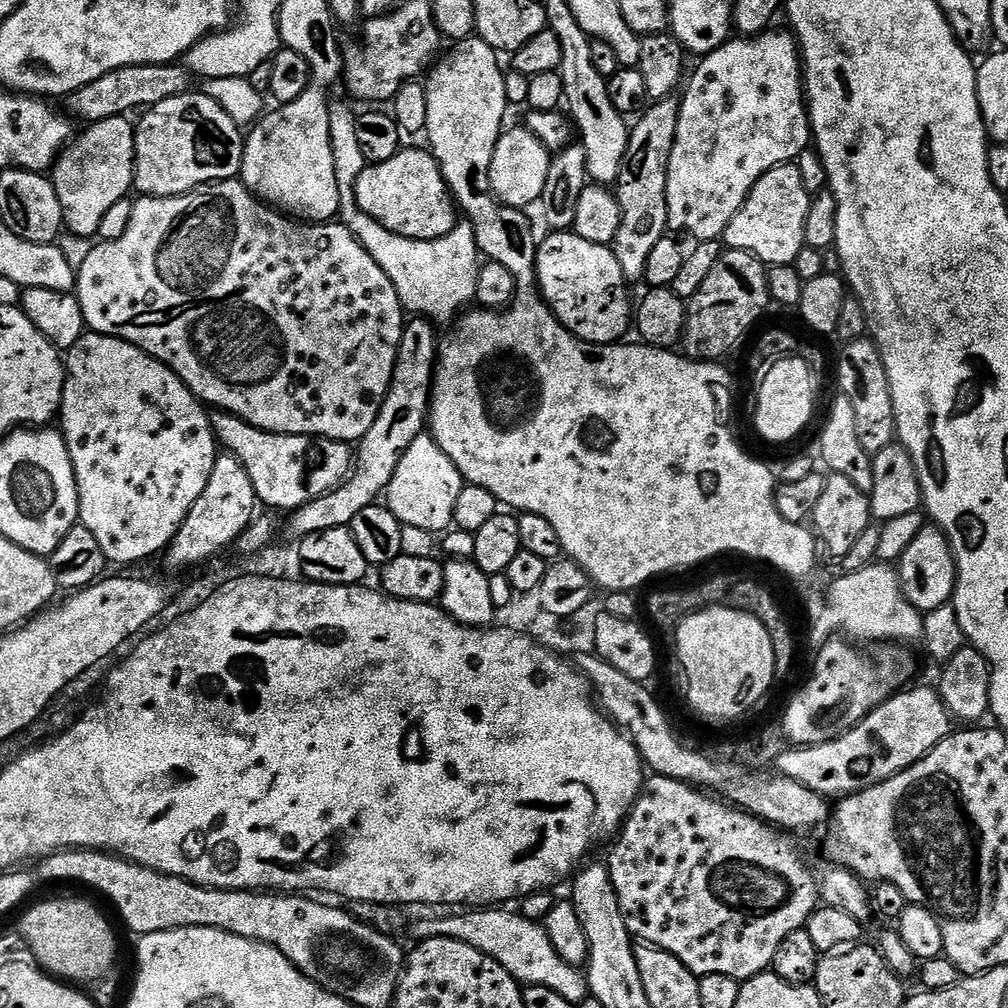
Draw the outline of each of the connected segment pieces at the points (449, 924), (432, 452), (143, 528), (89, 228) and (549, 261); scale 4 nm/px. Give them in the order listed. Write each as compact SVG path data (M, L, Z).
M480 906L475 910L460 910L457 916L436 916L433 920L420 920L412 928L413 941L430 938L454 938L458 942L466 942L466 946L474 946L474 950L482 950L498 966L507 970L517 982L524 986L546 986L546 990L554 990L554 994L562 994L566 1002L574 1006L582 1003L590 996L588 978L581 969L570 966L554 950L554 942L550 942L550 934L543 923L521 915L519 911L504 912L500 906Z
M425 434L410 442L410 450L402 454L394 478L390 478L386 506L404 526L418 526L433 534L443 534L453 527L454 506L462 494L465 479L452 459L442 450L435 437Z
M85 331L78 342L66 352L66 371L64 374L64 393L58 413L58 428L64 434L64 441L70 450L70 458L76 475L76 485L80 495L79 523L90 534L94 534L98 546L102 546L102 554L109 565L136 564L139 560L148 560L165 551L172 539L178 534L182 522L186 522L186 514L202 498L202 490L206 490L206 482L210 482L210 470L214 470L214 462L218 455L216 435L212 429L212 418L209 409L184 384L174 370L170 370L161 360L155 360L148 352L138 346L126 342L122 338L103 336L97 332Z
M115 116L105 120L94 120L84 133L77 135L61 152L50 169L50 179L62 202L65 229L73 236L95 237L102 226L102 217L114 206L114 202L125 199L134 188L136 179L136 130L128 116Z
M552 230L549 236L539 241L537 250L537 266L535 281L541 296L550 306L566 330L570 330L580 340L591 344L614 344L625 339L624 336L634 324L634 300L628 297L630 282L622 274L622 266L618 266L618 258L606 244L586 242L586 238L577 236L572 230Z

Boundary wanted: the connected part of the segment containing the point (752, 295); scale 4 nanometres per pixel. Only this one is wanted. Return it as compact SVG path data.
M728 248L721 251L718 262L698 294L686 302L688 316L684 320L682 352L689 360L720 362L744 340L744 335L760 320L760 315L770 308L768 295L768 268L753 252Z

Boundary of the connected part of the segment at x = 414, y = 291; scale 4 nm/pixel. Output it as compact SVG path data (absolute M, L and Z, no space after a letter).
M333 103L330 107L330 138L336 163L336 177L340 187L339 219L362 242L366 254L382 266L382 271L390 282L394 282L394 290L398 290L400 305L405 313L415 314L420 318L431 318L437 325L447 325L453 319L452 308L456 304L473 303L476 295L476 279L480 273L482 255L478 242L475 241L474 226L467 222L458 222L450 234L433 240L415 240L402 238L386 226L374 222L370 214L366 214L356 204L356 183L358 174L366 166L362 149L358 146L358 130L356 129L355 111L351 112L344 104Z

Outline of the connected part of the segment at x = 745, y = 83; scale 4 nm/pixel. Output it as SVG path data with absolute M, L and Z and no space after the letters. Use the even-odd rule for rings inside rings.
M769 30L760 33L759 36L747 38L730 38L718 50L703 57L696 69L691 69L686 80L686 87L683 89L684 96L680 100L680 113L678 114L678 130L674 138L674 146L668 163L668 181L666 182L666 206L668 207L668 226L673 233L689 232L693 241L720 240L724 235L726 226L734 214L746 202L752 187L770 170L774 170L779 164L790 164L795 162L802 153L813 143L812 124L808 120L808 102L804 94L804 74L802 71L802 53L796 43L796 37L791 31L776 32Z

